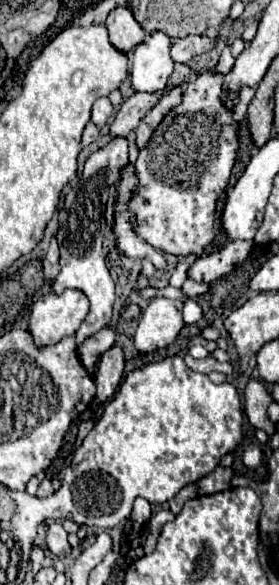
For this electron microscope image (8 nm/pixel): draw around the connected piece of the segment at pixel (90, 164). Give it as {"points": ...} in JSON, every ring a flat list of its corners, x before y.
{"points":[[115,136,109,144,105,144,103,148,95,150,89,154,89,158,85,160,85,168,83,174,79,176,79,180,73,184,73,188,69,190,69,194,65,196,65,204,59,210,59,232,57,232,57,240,59,240,59,250,61,250,61,270,57,274,57,278,53,280,53,292,59,294,65,288,77,288,83,290,85,296,91,302,91,310,87,320,83,320,83,324,79,326,79,332,75,334,77,344,81,344,87,336,95,334,97,330,109,326,111,322,111,308,113,308,113,300,115,300,115,282,109,274,109,268,105,264,105,256,103,256,103,226,105,224,105,204,109,200,109,196,115,192,115,184,119,182,121,170,129,164,127,160,127,138]]}

